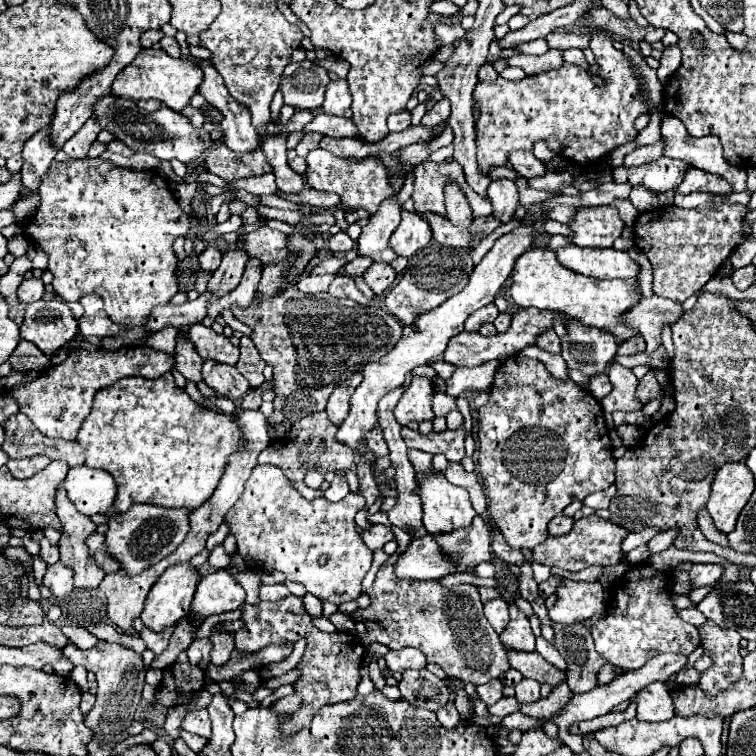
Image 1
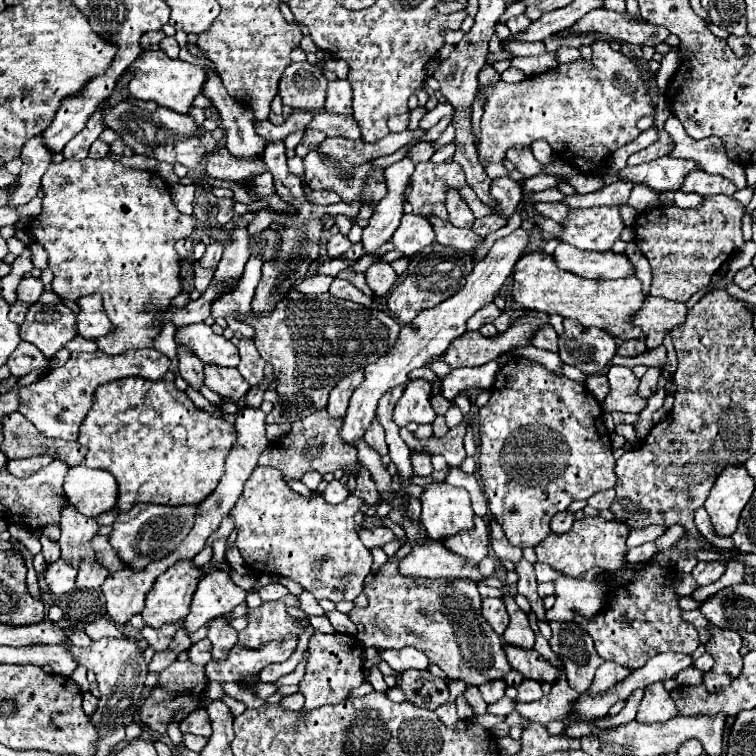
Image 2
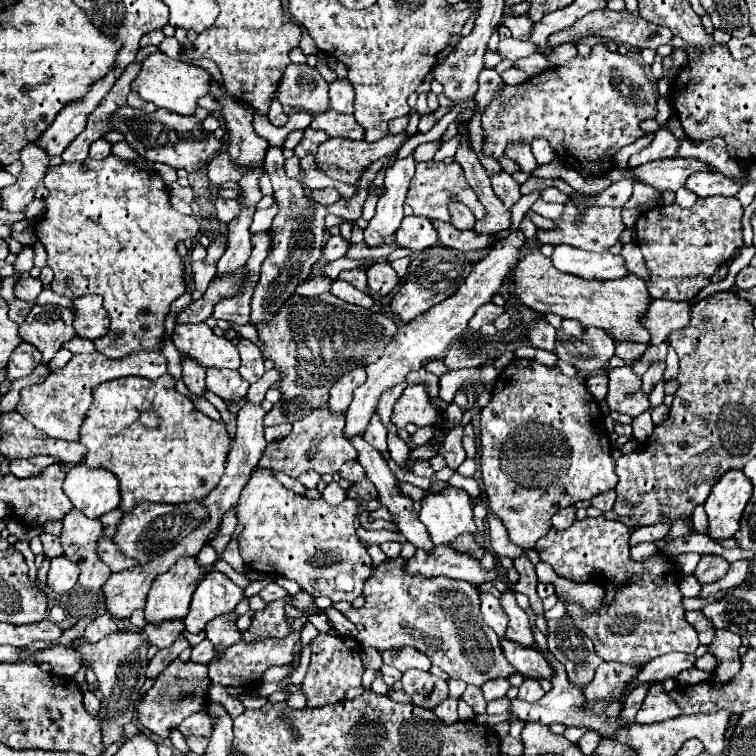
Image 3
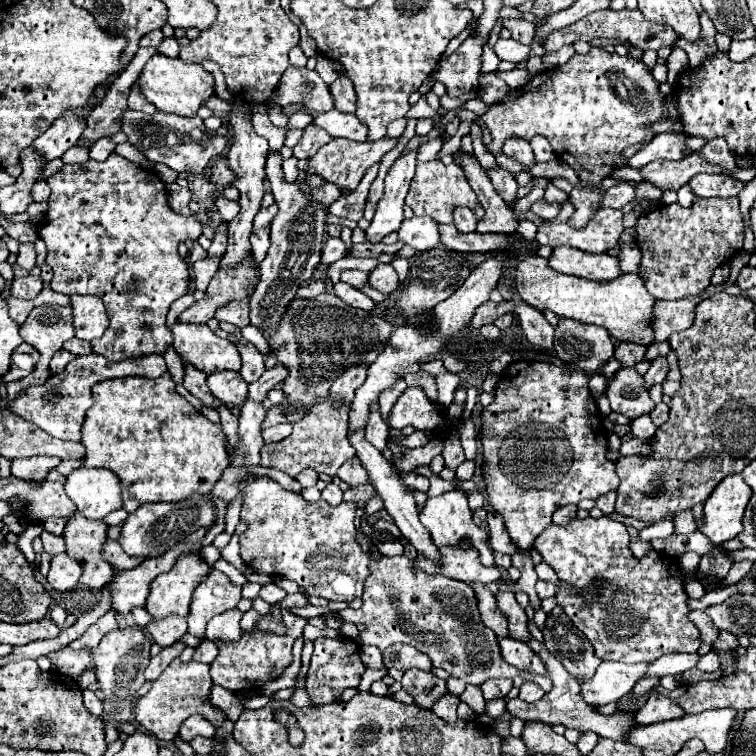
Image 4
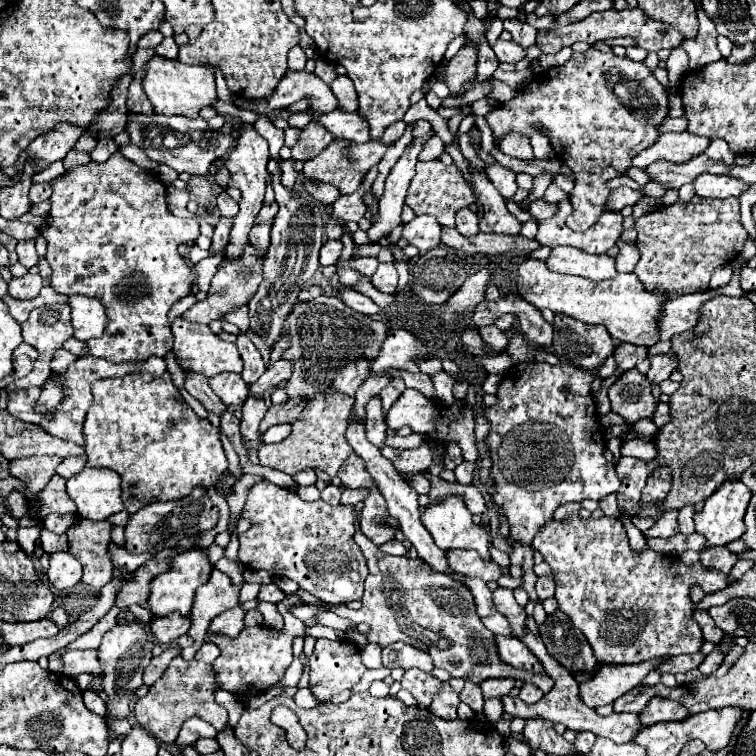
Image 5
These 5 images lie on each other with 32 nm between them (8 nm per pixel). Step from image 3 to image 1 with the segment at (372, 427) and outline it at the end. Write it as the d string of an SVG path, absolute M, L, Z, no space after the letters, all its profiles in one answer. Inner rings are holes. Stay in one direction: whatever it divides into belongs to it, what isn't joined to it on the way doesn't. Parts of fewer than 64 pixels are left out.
M380 426L368 434L368 450L370 450L376 458L388 456L388 446L384 444L384 438L380 436Z

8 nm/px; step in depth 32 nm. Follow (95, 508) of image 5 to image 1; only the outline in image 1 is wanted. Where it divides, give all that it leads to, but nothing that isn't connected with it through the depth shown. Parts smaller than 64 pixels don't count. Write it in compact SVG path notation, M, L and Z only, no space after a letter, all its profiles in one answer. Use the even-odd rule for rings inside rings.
M90 466L70 468L64 480L64 488L78 512L86 516L104 514L116 498L114 478L106 470Z

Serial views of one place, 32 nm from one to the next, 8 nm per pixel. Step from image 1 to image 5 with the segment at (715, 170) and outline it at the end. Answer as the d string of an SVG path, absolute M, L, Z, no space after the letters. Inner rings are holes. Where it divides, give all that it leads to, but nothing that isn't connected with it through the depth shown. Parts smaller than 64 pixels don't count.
M714 138L714 140L708 144L708 148L704 150L704 154L706 154L710 160L722 162L722 164L726 164L726 166L732 166L732 164L734 164L734 154L730 152L728 144L726 144L724 140L720 140L720 138Z

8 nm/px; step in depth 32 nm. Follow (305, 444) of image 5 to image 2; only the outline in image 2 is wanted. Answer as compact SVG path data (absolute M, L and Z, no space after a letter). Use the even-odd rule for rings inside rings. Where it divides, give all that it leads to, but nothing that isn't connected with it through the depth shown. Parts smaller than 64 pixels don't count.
M326 410L314 412L302 420L296 420L292 424L292 430L282 440L268 444L268 448L260 454L258 462L280 468L284 472L284 476L294 478L294 480L300 480L310 470L328 474L328 472L336 472L340 468L352 466L358 460L358 452L356 452L356 448L352 448L350 444L344 444L340 440L340 436L338 436L340 424L342 424L342 420L332 420Z

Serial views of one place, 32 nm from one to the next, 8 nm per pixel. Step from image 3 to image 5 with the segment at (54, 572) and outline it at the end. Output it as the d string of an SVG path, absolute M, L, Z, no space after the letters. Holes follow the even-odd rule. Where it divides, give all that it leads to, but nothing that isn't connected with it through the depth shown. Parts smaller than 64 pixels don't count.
M56 552L50 556L50 568L48 568L48 582L56 590L68 590L76 586L82 578L80 562L68 554L68 552Z

